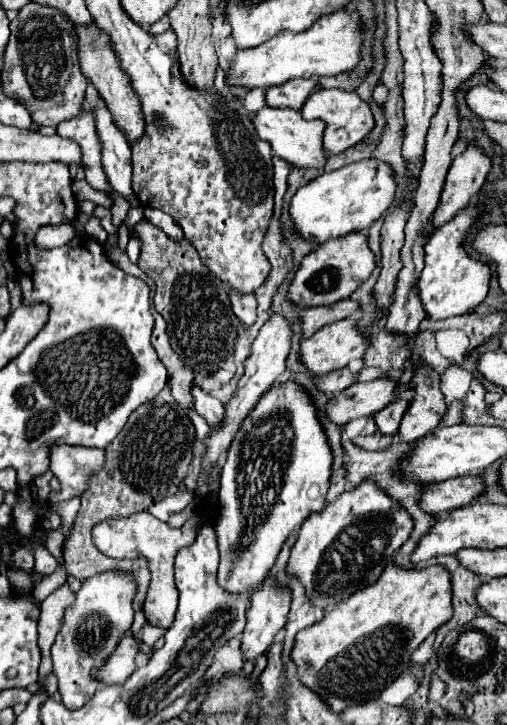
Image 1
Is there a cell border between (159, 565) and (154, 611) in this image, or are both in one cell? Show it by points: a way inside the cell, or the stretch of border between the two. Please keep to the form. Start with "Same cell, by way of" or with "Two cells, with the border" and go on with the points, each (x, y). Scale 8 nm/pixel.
Same cell, by way of (163, 587)

